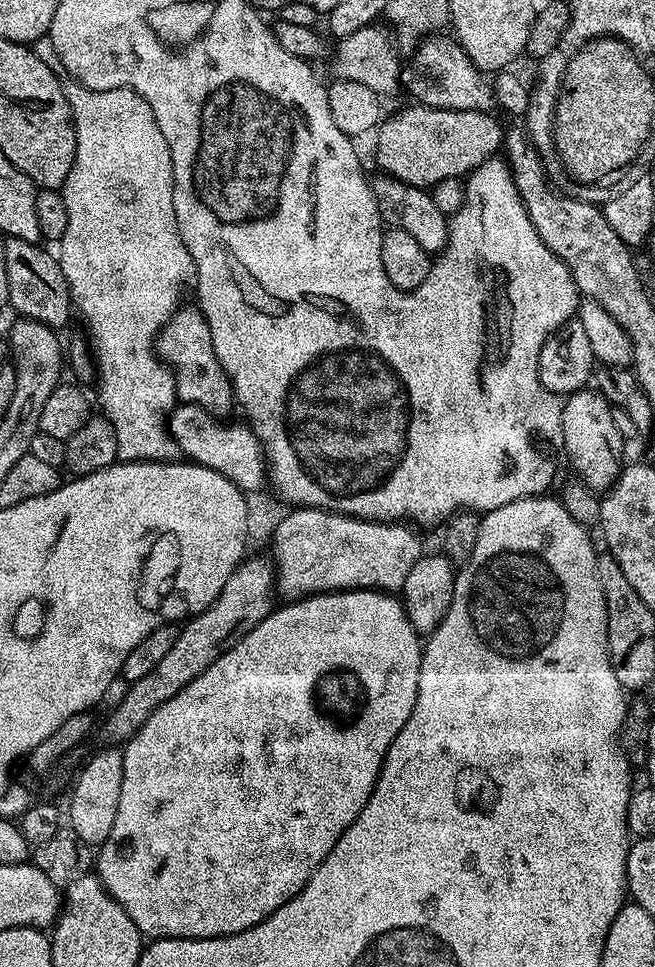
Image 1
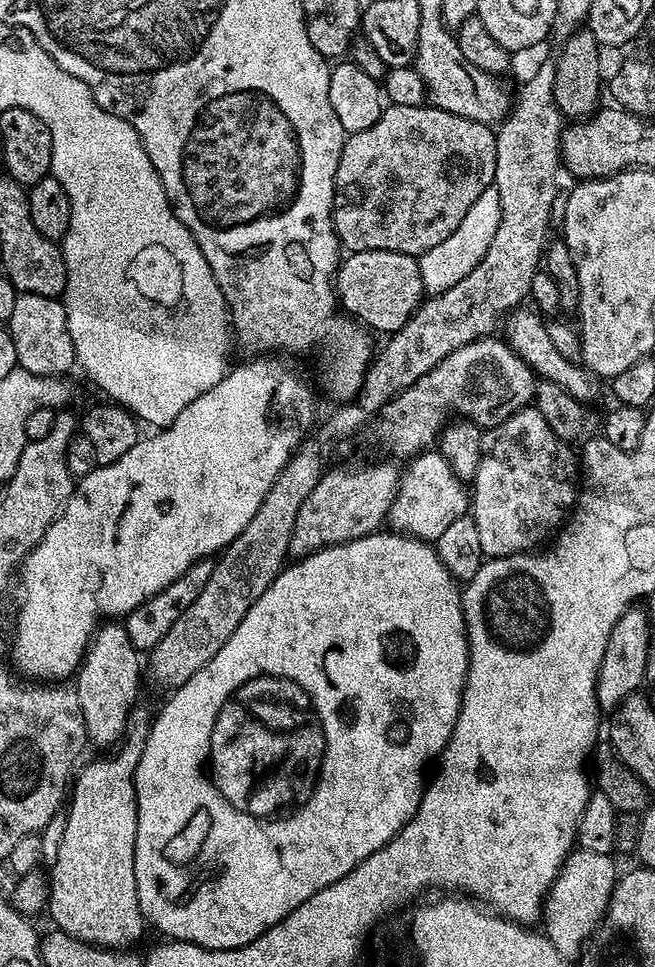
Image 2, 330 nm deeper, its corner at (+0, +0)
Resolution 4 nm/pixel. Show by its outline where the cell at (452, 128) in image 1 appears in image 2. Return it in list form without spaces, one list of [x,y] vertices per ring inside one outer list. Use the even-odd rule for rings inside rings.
[[[389,103],[384,112],[370,126],[370,130],[353,132],[344,141],[344,149],[338,158],[338,170],[336,171],[336,192],[332,195],[332,228],[336,237],[340,240],[341,249],[349,253],[361,252],[362,250],[394,250],[398,254],[410,254],[419,258],[426,250],[434,250],[438,242],[450,238],[454,230],[458,230],[458,222],[466,218],[466,210],[478,202],[478,194],[482,190],[493,187],[495,178],[495,150],[496,133],[491,127],[482,122],[474,122],[470,118],[462,118],[458,114],[450,114],[446,110],[429,106],[427,103],[418,106],[398,106]]]

